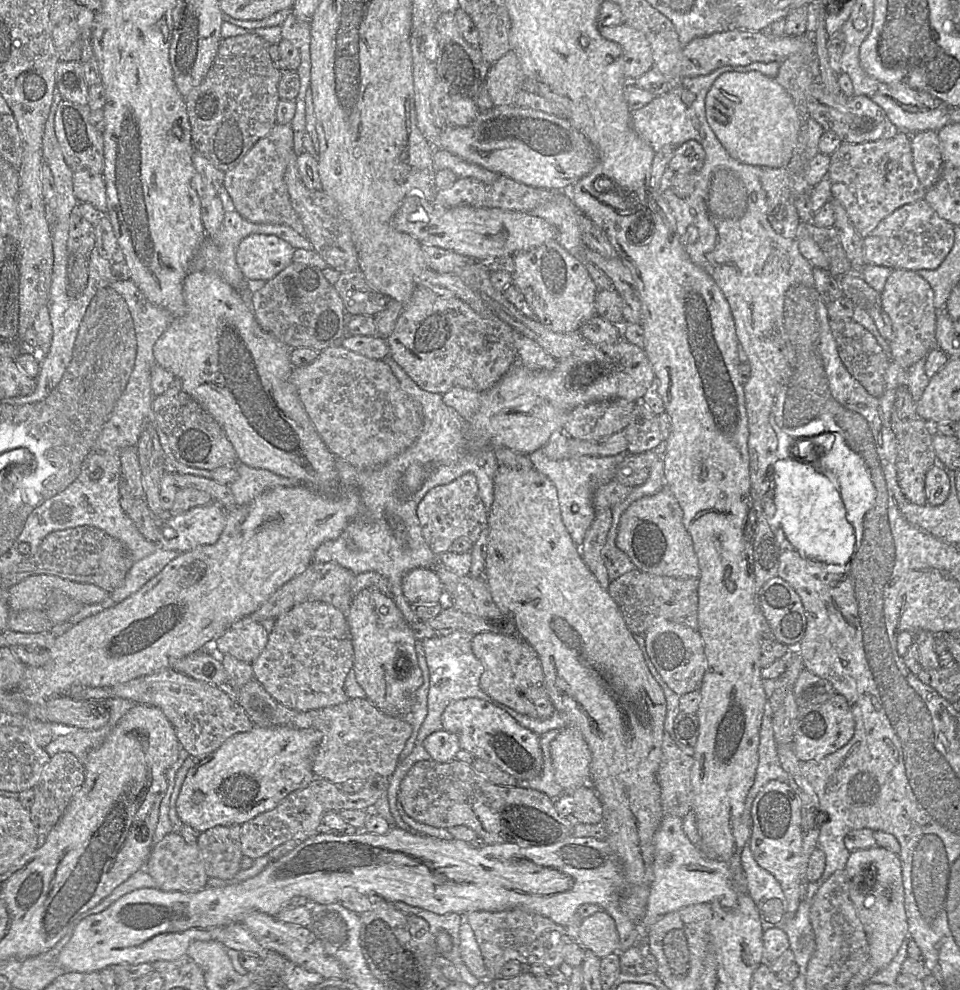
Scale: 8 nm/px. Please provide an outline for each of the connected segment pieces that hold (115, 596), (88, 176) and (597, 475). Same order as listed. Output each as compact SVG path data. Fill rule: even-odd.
M156 550L138 560L128 571L123 582L100 603L83 605L81 610L64 623L75 625L82 620L106 610L141 589L180 553L170 550Z
M88 170L73 172L73 188L78 204L89 203L100 212L108 212L102 174L94 174Z
M542 449L528 454L533 467L549 478L556 487L562 521L573 542L580 547L586 531L595 517L593 495L601 485L615 479L616 467L624 460L625 454L616 456L567 456L560 460L548 458Z

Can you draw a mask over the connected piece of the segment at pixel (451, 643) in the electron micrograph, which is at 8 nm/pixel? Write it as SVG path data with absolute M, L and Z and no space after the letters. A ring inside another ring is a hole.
M452 631L447 634L436 634L431 638L416 638L416 656L423 678L423 683L418 691L418 721L422 720L422 727L425 727L419 734L435 729L435 712L440 702L459 697L477 698L489 702L510 715L520 726L539 736L550 730L561 730L566 727L566 720L557 712L547 719L534 719L520 714L486 695L479 687L482 666L472 653L471 634L473 633Z

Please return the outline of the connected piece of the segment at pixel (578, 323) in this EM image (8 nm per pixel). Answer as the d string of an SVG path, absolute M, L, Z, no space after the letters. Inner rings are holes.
M549 240L538 247L517 252L510 257L514 264L512 283L524 294L534 318L546 328L556 333L573 332L597 315L595 298L598 290L585 264L579 257L569 253L557 240Z

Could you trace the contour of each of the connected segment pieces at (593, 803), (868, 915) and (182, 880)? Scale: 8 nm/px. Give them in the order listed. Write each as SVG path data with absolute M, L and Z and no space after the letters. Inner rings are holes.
M582 785L567 791L572 798L571 816L581 824L602 822L602 804L591 785Z
M877 846L851 852L845 870L849 876L850 899L868 938L871 964L881 970L891 962L901 944L909 939L901 861L897 854ZM869 866L875 871L875 887L867 885L863 877L863 870L869 870Z
M167 833L163 839L155 845L151 842L151 851L144 869L155 880L157 888L166 892L196 892L206 887L208 880L199 856L197 845L186 843L178 833Z

